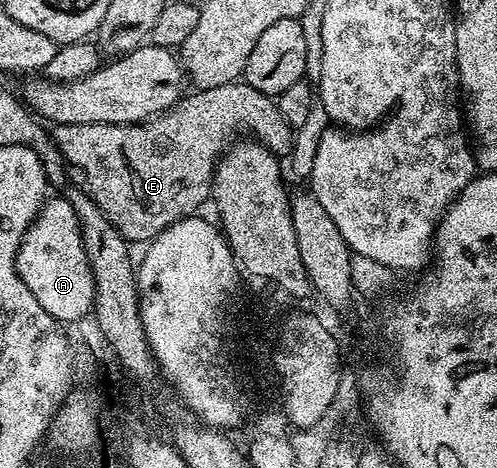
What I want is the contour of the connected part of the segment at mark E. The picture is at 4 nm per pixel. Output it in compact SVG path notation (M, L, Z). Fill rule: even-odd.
M237 82L197 89L193 93L181 97L171 110L140 124L66 123L51 129L51 138L65 163L80 168L86 174L88 194L130 244L150 242L175 221L197 213L198 208L211 197L216 165L241 134L259 140L281 158L287 157L292 148L294 130L286 118L282 118L279 103L273 97L254 90L254 86Z

